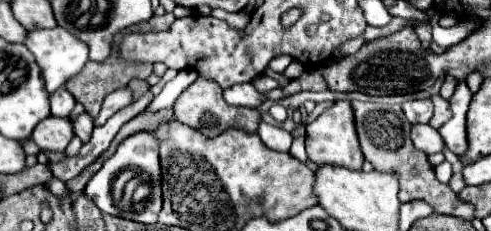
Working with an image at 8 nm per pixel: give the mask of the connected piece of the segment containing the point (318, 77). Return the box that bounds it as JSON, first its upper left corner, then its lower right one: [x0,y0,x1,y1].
[284,70,326,94]

